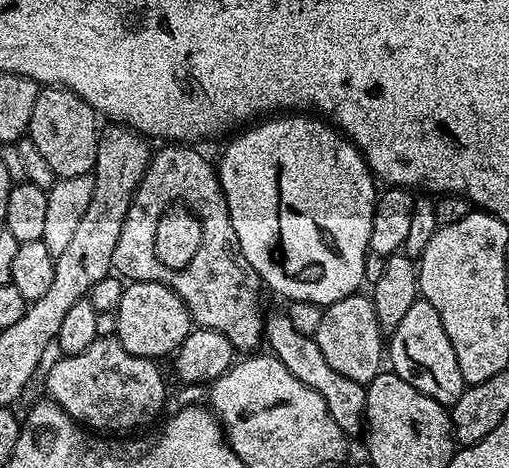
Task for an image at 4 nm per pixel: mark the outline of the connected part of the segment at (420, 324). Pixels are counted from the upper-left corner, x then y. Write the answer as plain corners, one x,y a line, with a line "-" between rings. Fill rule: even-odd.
419,300
411,304
410,310
399,320
399,328
391,331
387,342
387,362
392,373
398,374
411,388
423,392
423,396
431,396
440,406
451,408
465,391
466,384
459,372
459,360
455,360
455,348
451,348
451,340
447,340
447,331
439,320
439,312
431,308
431,304

